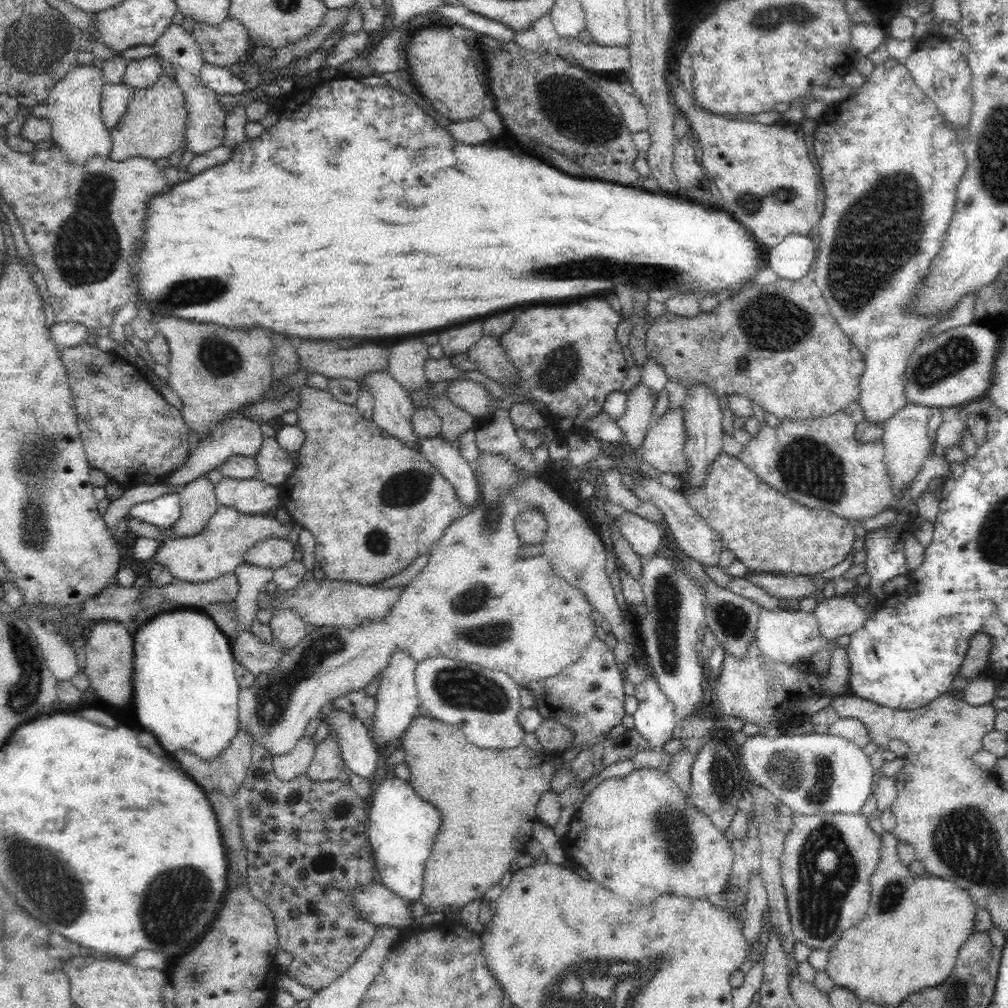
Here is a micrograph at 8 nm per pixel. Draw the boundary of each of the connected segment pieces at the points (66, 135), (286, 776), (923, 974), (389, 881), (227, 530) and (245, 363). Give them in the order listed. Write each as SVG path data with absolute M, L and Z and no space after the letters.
M92 62L78 64L52 88L46 100L52 143L74 164L86 164L86 160L92 156L108 157L110 152L110 130L102 122L100 110L101 95L106 82L102 69L95 67Z
M305 735L296 742L292 752L273 758L275 775L280 780L292 780L294 776L306 772L315 755L316 743L312 735Z
M883 832L881 836L880 862L871 876L871 899L868 912L863 920L842 934L829 952L826 973L836 987L847 988L860 997L876 1004L898 1006L902 1000L922 988L936 987L951 976L960 948L976 931L978 908L970 893L955 882L932 875L913 876L896 855L897 835Z
M398 776L384 779L374 792L367 820L367 839L380 880L395 895L415 904L422 894L423 872L440 830L438 810Z
M219 505L218 510L209 518L206 528L197 535L166 541L160 545L148 562L170 571L173 580L191 583L204 583L216 580L224 575L231 575L244 561L249 548L266 539L288 539L295 522L280 523L267 515L247 515L226 505Z
M172 317L150 319L158 333L165 336L170 347L170 360L167 364L169 379L166 384L176 392L182 402L179 410L184 425L196 435L199 442L208 438L211 425L222 423L226 415L240 408L245 402L258 402L270 390L273 383L273 362L275 345L262 328L254 330L228 330L218 324L194 324L188 320Z

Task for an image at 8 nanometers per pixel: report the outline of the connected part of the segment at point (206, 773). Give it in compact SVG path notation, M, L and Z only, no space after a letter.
M238 722L238 730L228 746L214 758L210 758L208 761L204 761L194 752L186 749L178 749L174 752L176 754L176 760L182 764L182 770L186 772L186 775L191 776L192 780L196 781L205 791L208 790L221 790L228 797L232 798L234 792L240 788L242 780L246 778L246 770L251 764L253 736L249 732L244 732L241 727L241 722Z

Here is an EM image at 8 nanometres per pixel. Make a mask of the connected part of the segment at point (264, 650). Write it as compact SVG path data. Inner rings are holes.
M249 630L240 634L231 647L235 660L256 677L277 669L283 657L274 645L260 641Z

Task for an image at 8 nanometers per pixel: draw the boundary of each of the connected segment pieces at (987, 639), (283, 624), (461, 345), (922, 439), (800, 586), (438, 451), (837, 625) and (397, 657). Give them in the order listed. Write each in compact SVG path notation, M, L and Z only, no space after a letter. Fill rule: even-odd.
M983 631L970 636L959 674L966 676L969 681L981 678L988 668L989 652L992 645L991 636Z
M276 608L269 622L278 648L294 648L307 634L306 623L292 608Z
M471 323L440 331L439 343L443 348L444 356L451 358L459 353L466 353L483 336L483 323Z
M907 403L904 408L894 412L892 416L888 417L888 420L883 422L884 436L882 442L884 442L884 449L886 449L884 463L888 467L890 478L892 479L892 488L894 488L894 501L889 508L896 510L894 506L898 504L898 498L900 498L904 484L908 484L908 482L912 482L916 478L926 458L930 455L931 444L928 437L928 421L930 417L930 407Z
M746 572L742 578L748 583L756 585L770 596L776 597L776 599L803 599L812 594L814 590L822 589L827 581L809 582L804 575L790 578L766 573L760 573L759 575L749 573L751 572Z
M442 434L422 439L420 453L432 464L437 475L445 477L452 484L465 510L477 504L480 492L476 485L474 466L462 458L456 442L444 439Z
M833 596L817 600L812 613L817 618L821 635L835 640L862 628L877 608L878 604L861 607L849 596Z
M398 648L398 650L394 650L394 652L392 652L388 666L380 674L381 681L378 694L375 696L378 704L376 704L376 716L373 720L373 740L377 742L378 750L380 751L382 751L382 746L386 746L386 744L390 744L390 742L395 742L396 738L401 738L403 736L403 732L412 722L412 719L419 715L418 708L421 705L415 685L415 670L417 664L417 660L414 660L406 651Z

